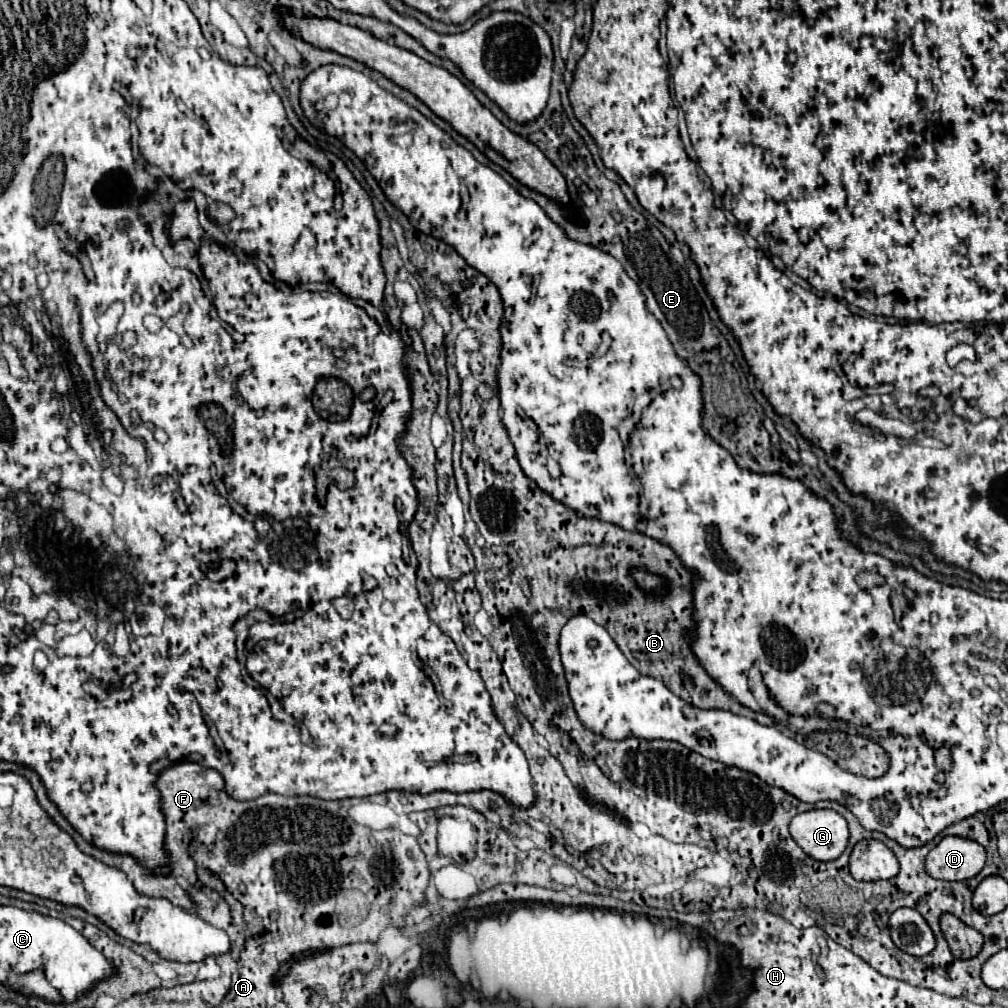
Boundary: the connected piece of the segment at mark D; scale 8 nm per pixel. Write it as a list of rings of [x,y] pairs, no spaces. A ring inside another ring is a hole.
[[[946,836],[926,856],[926,872],[938,880],[974,878],[986,862],[986,850],[968,838]]]

